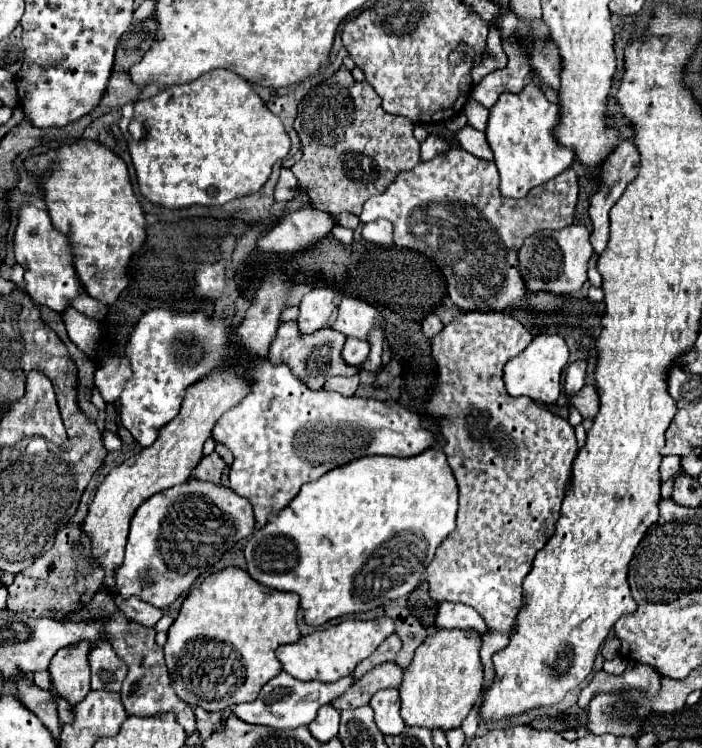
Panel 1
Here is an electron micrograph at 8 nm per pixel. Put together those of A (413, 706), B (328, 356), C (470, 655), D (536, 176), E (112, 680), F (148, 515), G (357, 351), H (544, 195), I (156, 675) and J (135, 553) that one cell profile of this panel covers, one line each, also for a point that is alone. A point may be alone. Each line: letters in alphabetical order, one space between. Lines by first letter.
A C
B
D
E
F J
G
H
I

